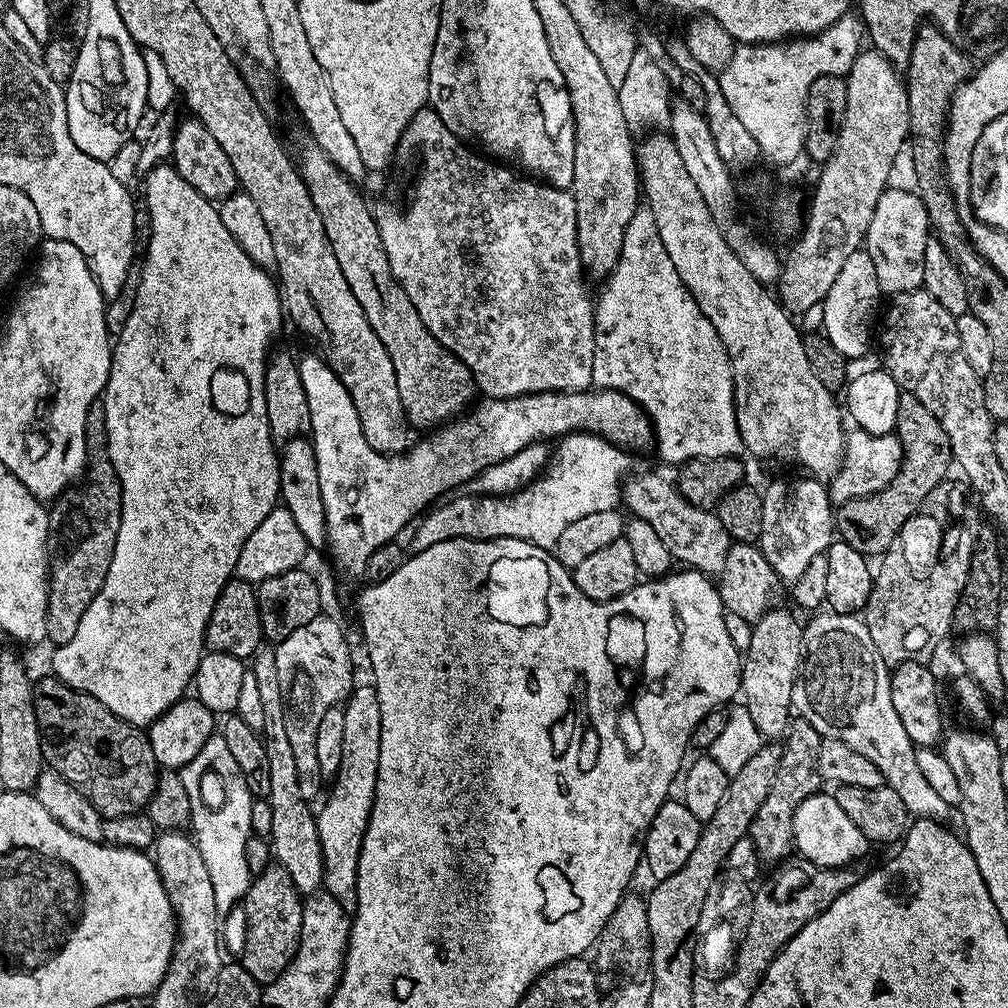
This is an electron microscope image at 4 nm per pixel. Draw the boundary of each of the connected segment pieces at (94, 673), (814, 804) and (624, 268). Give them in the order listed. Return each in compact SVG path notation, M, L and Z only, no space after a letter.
M164 162L164 164L158 165L157 168L149 170L146 197L148 199L149 218L152 220L152 237L149 240L147 253L142 260L143 272L141 274L141 284L137 288L133 309L130 310L130 316L126 318L125 329L122 330L120 335L115 337L114 340L110 374L108 375L108 381L102 393L104 417L106 418L106 434L108 435L107 458L118 474L120 493L122 494L122 514L120 515L120 525L118 526L118 538L114 546L110 570L106 574L102 590L98 590L98 594L90 602L86 614L82 614L82 622L78 622L78 631L74 634L74 638L70 638L70 642L59 645L59 647L53 651L56 653L52 656L53 669L51 668L56 679L61 680L63 684L69 684L71 688L77 688L79 692L90 693L94 698L98 698L98 702L102 702L114 714L118 714L118 718L122 718L126 722L137 726L149 726L155 722L162 713L167 711L168 707L172 704L177 704L179 700L185 699L187 692L184 691L186 691L187 688L189 691L196 674L196 667L198 666L200 657L203 656L206 651L204 647L204 635L206 634L206 626L210 622L210 614L214 610L214 602L218 598L218 594L222 594L222 590L228 585L229 580L233 579L235 562L238 561L238 556L243 549L243 544L250 534L254 533L254 530L257 530L258 526L262 524L262 520L272 512L273 508L277 507L278 497L280 495L280 461L278 459L277 449L274 447L272 435L270 434L270 426L266 418L266 398L264 397L264 366L270 355L268 343L271 342L272 335L280 328L280 316L282 320L282 301L277 285L274 283L273 277L269 275L265 269L258 267L258 265L248 257L246 250L242 250L242 246L238 246L238 242L234 242L234 238L230 232L222 226L219 207L217 207L213 201L207 200L202 194L198 194L198 190L194 190L194 186L190 186L190 182L186 182L186 178L182 178L182 174L178 174L178 170L173 168L171 163Z
M824 790L816 792L810 798L806 798L802 806L798 806L792 823L794 848L803 859L823 868L846 868L855 865L855 860L860 860L867 854L870 841L862 834L862 830L858 830L858 826L854 826L854 822L850 822L850 817L842 811L842 806L838 806L835 795L828 793L827 796L826 792Z
M647 206L637 208L634 218L630 218L620 261L604 286L604 293L594 304L593 385L600 390L614 388L617 392L625 392L630 399L640 403L652 421L654 448L660 451L661 458L668 464L683 466L689 460L736 456L742 445L728 355L714 326L710 326L706 314L698 310L698 302L682 278L678 278L678 270L674 270L656 233L654 214Z

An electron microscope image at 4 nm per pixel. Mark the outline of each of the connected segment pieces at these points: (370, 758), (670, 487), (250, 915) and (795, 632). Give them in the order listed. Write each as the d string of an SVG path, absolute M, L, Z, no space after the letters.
M357 685L349 693L343 709L342 760L332 782L332 792L322 810L317 811L316 829L323 850L323 889L344 908L352 910L357 900L357 860L373 809L381 753L381 706L375 685Z
M652 474L634 476L625 479L622 485L623 507L628 507L635 519L650 523L677 563L684 562L683 565L705 575L718 576L725 569L732 539L715 511L694 506L673 481L671 484Z
M275 862L253 875L252 884L242 901L244 908L244 957L245 970L262 986L274 982L294 958L300 945L302 926L302 893L296 889L290 874Z
M780 607L769 608L761 620L753 623L750 646L743 653L740 669L743 707L750 710L750 718L754 718L754 726L758 726L764 738L780 738L787 733L794 716L792 695L796 673L800 671L800 662L804 659L804 630L801 621L796 621L786 609Z

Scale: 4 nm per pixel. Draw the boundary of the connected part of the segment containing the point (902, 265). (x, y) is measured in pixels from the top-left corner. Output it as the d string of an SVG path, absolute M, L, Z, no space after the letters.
M889 186L878 198L878 206L874 210L874 218L870 218L868 233L864 236L866 255L874 262L874 274L878 274L878 286L881 293L915 292L923 289L922 266L926 262L926 242L930 239L930 225L926 206L922 206L922 198L915 191L907 192L904 188Z

